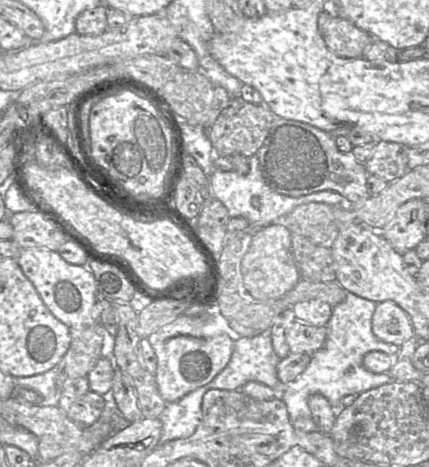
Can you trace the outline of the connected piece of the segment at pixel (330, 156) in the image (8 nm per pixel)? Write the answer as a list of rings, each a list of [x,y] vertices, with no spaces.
[[[273,114],[269,133],[256,154],[264,181],[279,194],[299,197],[319,191],[335,191],[345,198],[346,204],[364,201],[371,196],[367,188],[368,173],[364,164],[358,162],[352,153],[341,152],[336,145],[336,138],[331,133],[309,124],[287,120]]]

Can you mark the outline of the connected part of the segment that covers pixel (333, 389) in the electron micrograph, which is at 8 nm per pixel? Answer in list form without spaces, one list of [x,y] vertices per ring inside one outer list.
[[[347,292],[345,300],[332,308],[331,318],[326,325],[324,345],[312,354],[311,361],[304,371],[294,381],[283,386],[281,399],[291,421],[311,417],[308,398],[312,394],[323,395],[332,408],[335,408],[342,404],[342,398],[347,395],[361,394],[394,381],[389,373],[373,373],[363,366],[363,358],[368,352],[381,351],[396,357],[401,349],[400,346],[379,340],[373,334],[372,317],[376,305],[376,302]]]

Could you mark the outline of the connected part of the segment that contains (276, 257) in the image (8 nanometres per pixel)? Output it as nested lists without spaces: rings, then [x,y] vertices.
[[[271,224],[256,230],[241,262],[246,290],[258,300],[276,300],[289,292],[301,278],[292,253],[291,231]]]

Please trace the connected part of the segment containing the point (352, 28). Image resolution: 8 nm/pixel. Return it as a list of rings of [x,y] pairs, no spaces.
[[[341,16],[332,17],[322,33],[327,48],[342,58],[360,58],[373,37]]]

